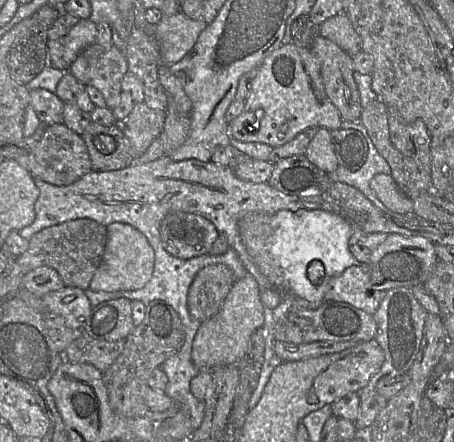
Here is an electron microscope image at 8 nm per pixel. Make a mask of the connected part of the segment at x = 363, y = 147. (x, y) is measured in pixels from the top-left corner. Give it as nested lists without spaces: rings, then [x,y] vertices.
[[[352,129],[329,131],[334,151],[339,163],[351,171],[359,170],[367,157],[367,143],[363,135]]]

